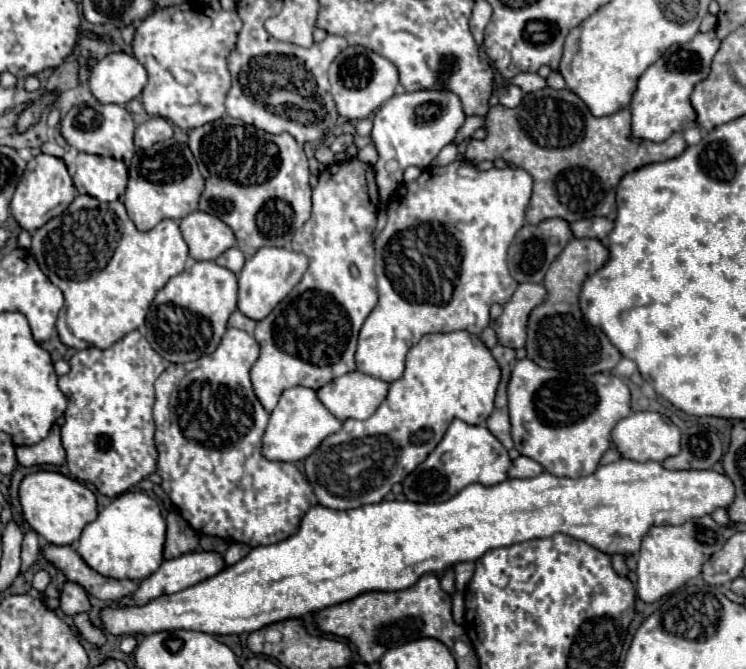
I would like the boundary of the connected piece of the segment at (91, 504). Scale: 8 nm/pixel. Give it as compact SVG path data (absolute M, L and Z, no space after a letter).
M39 470L27 474L19 486L19 502L23 508L23 518L29 522L29 526L55 546L67 546L75 542L85 524L97 518L95 494L85 484L71 480L59 472Z

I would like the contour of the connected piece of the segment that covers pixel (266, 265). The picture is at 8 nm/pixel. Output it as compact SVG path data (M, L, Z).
M269 246L257 250L257 254L253 254L245 262L245 266L239 274L237 308L247 318L263 320L289 294L289 290L293 290L293 286L297 286L297 282L301 282L305 270L307 270L305 254L297 254L295 250L287 250L287 248L269 248Z

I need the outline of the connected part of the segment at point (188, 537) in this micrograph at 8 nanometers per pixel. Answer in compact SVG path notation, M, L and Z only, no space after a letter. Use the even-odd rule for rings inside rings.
M177 510L167 514L167 540L165 540L165 554L163 558L177 558L189 550L195 550L199 544L199 534L181 518Z

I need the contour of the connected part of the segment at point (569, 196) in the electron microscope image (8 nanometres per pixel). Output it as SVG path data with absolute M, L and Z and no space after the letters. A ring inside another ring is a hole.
M543 88L531 94L525 94L523 102L517 108L505 108L501 104L491 106L487 114L487 138L477 142L471 140L465 152L465 160L469 164L477 164L481 160L495 160L503 158L517 168L527 170L533 176L535 190L529 202L527 210L527 222L537 224L549 218L563 218L567 222L577 222L583 218L593 218L593 216L607 216L615 208L615 188L621 182L621 178L633 170L639 170L641 166L653 164L653 162L663 162L669 158L679 156L685 150L685 138L681 132L673 132L669 136L669 144L655 144L649 140L633 138L631 136L631 116L629 110L623 108L611 116L595 118L589 108L583 104L583 100L573 94L571 90L553 90L553 88Z

